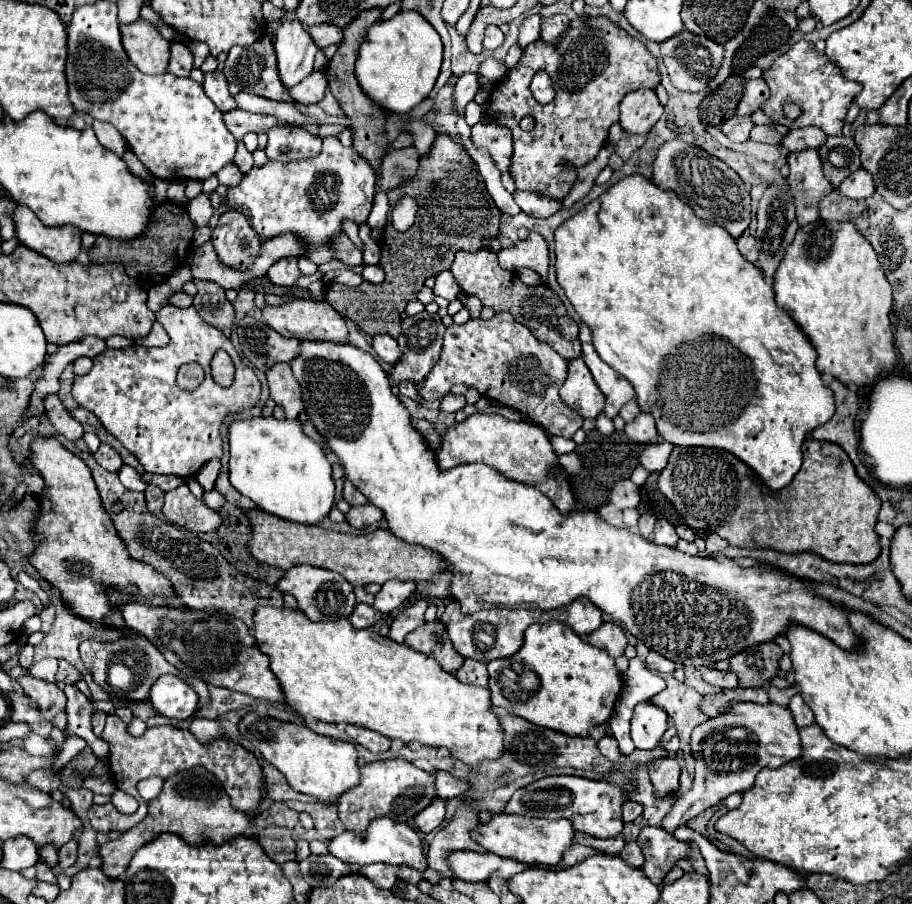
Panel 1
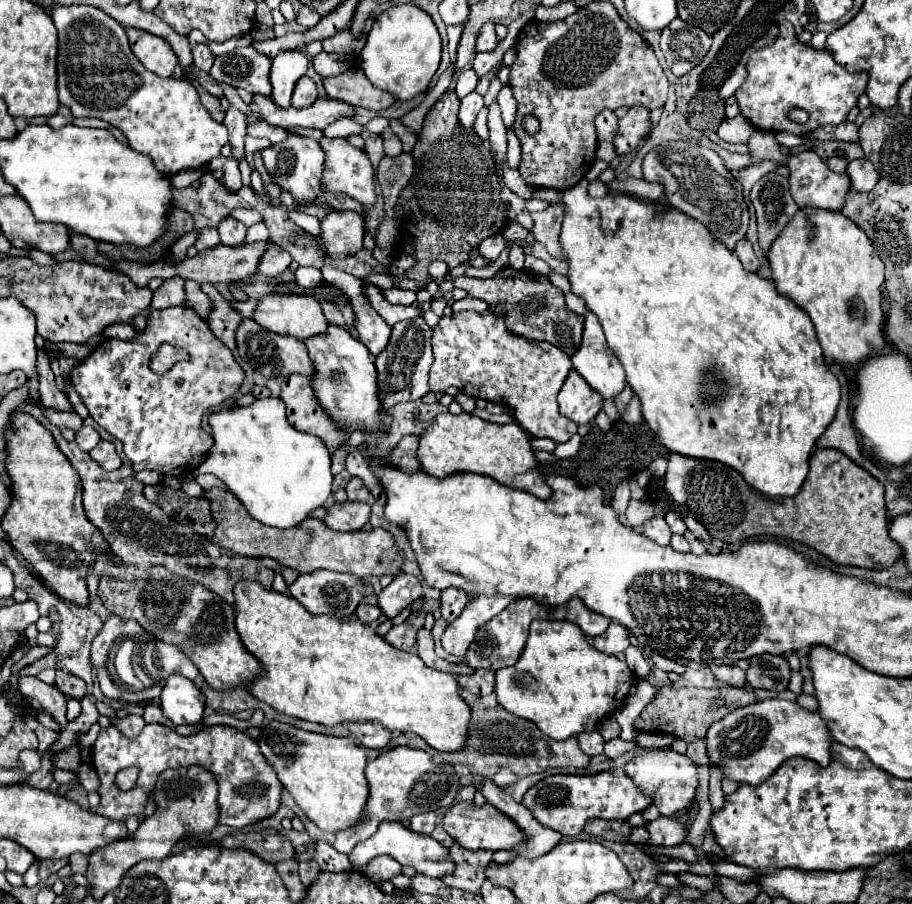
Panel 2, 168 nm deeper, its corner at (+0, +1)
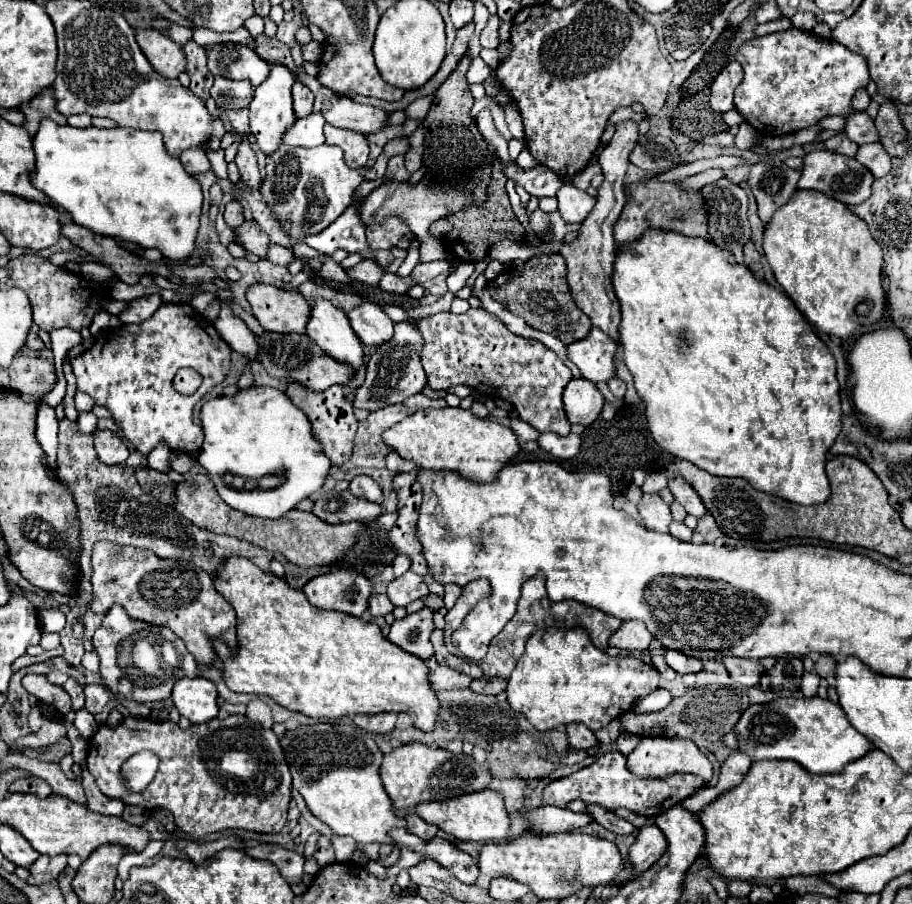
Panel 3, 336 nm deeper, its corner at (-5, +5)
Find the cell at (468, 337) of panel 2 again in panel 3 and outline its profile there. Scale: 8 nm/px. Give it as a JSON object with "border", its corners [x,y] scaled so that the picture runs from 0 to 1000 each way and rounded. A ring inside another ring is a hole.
{"border":[[[513,342],[507,348],[496,344],[478,346],[461,353],[458,362],[465,371],[463,404],[474,430],[491,433],[498,426],[511,426],[537,441],[561,446],[570,463],[590,477],[625,479],[625,466],[616,450],[616,433],[627,413],[596,379],[564,371],[533,342]]]}

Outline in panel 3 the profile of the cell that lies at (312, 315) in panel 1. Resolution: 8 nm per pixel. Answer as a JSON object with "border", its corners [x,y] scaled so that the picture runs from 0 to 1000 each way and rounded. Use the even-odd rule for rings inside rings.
{"border":[[[276,315],[270,324],[276,346],[289,366],[333,368],[340,353],[340,335],[325,322],[311,322],[300,315]]]}

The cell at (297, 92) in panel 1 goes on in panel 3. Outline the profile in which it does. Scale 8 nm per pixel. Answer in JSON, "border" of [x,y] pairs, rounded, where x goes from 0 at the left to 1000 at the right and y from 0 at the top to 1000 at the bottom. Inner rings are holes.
{"border":[[[325,90],[322,96],[320,96],[320,110],[322,110],[322,125],[325,125],[327,132],[342,125],[344,105],[342,105],[342,101],[340,101],[336,94],[331,94],[329,90]]]}

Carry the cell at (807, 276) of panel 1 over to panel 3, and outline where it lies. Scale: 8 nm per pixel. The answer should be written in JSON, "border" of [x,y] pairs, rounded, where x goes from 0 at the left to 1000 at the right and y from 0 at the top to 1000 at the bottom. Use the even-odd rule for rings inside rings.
{"border":[[[873,211],[866,225],[851,233],[844,249],[840,249],[836,273],[851,311],[897,366],[932,375],[947,360],[958,360],[969,351],[971,329],[967,320],[967,275],[954,260],[952,249],[941,242],[930,227],[910,220],[899,211]]]}

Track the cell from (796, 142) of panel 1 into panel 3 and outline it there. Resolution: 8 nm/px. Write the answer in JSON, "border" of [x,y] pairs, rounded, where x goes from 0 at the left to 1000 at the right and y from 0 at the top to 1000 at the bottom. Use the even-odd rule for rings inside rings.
{"border":[[[945,123],[945,125],[934,125],[928,129],[925,136],[925,147],[939,158],[939,160],[947,160],[947,158],[958,158],[963,156],[963,147],[958,140],[958,134]]]}

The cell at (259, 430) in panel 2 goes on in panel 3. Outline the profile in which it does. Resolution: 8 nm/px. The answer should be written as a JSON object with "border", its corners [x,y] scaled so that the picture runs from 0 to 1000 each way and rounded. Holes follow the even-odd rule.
{"border":[[[276,428],[272,433],[265,430],[259,439],[232,441],[221,450],[219,463],[224,475],[224,492],[217,510],[232,528],[230,532],[235,534],[241,550],[254,563],[287,574],[307,574],[331,552],[349,543],[360,530],[364,512],[355,503],[351,490],[342,483],[336,459],[320,448],[311,433],[300,428]]]}

